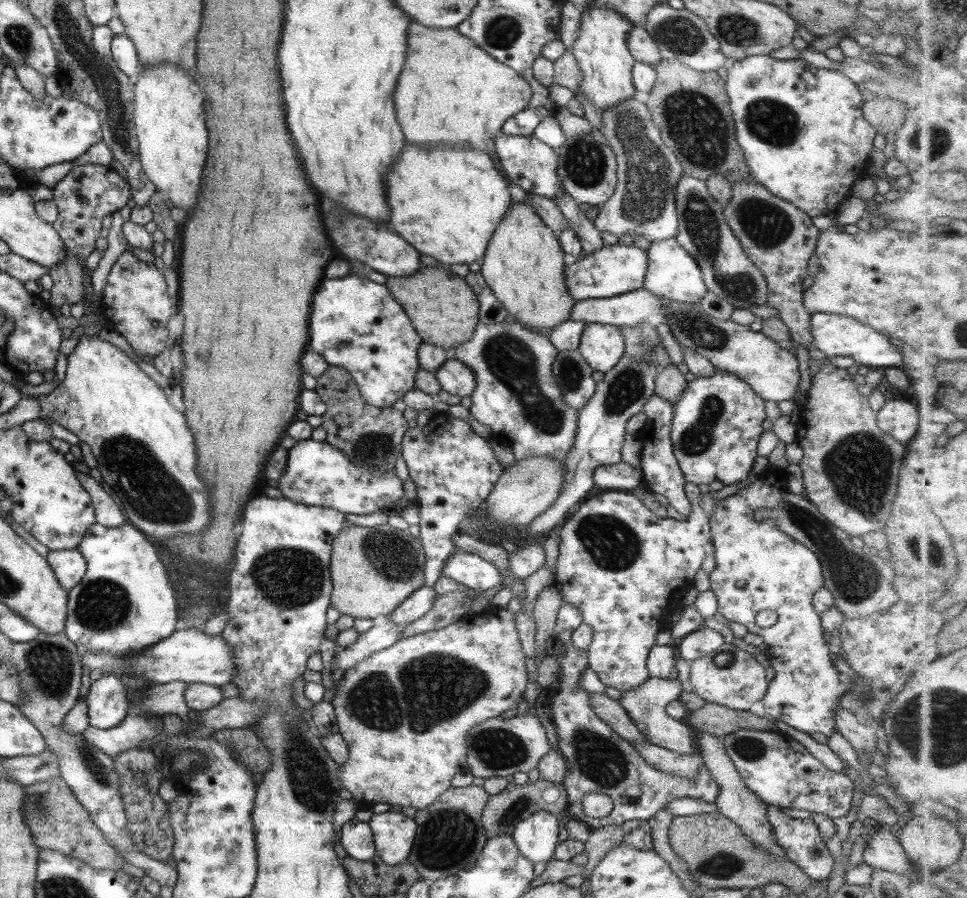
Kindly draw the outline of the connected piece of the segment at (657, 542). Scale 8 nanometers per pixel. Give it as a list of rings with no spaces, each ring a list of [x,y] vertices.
[[[693,484],[693,514],[691,518],[674,519],[673,517],[661,518],[657,517],[649,509],[647,509],[641,501],[639,501],[634,495],[626,491],[605,491],[598,496],[591,497],[580,504],[578,510],[566,520],[563,526],[559,526],[559,542],[558,542],[558,555],[555,564],[555,575],[553,583],[556,589],[561,595],[563,603],[573,603],[579,613],[581,613],[581,622],[591,627],[591,642],[587,648],[587,662],[588,668],[595,672],[597,678],[605,685],[619,690],[619,692],[627,692],[627,690],[633,690],[637,688],[641,682],[645,682],[648,677],[648,671],[646,670],[646,658],[649,654],[649,649],[655,645],[655,636],[657,632],[660,632],[663,627],[663,623],[667,620],[667,610],[670,606],[680,603],[680,598],[683,594],[693,587],[693,578],[701,566],[701,560],[705,558],[705,555],[711,555],[713,552],[713,545],[711,543],[710,525],[708,524],[708,517],[701,508],[701,488],[698,485]]]

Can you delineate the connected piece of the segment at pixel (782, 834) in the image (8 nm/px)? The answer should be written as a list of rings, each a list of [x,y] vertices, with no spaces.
[[[767,805],[766,819],[773,829],[773,834],[776,837],[776,843],[783,850],[783,854],[788,860],[794,863],[796,868],[799,868],[803,874],[810,878],[811,881],[822,881],[829,877],[832,871],[833,856],[829,854],[827,847],[821,838],[821,834],[817,830],[811,819],[795,819],[787,817],[781,811],[781,808],[775,805]]]

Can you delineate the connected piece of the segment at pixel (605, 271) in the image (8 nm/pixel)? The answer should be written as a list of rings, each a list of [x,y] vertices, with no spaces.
[[[615,243],[607,245],[581,256],[581,259],[569,266],[563,266],[563,279],[565,289],[571,295],[571,299],[580,301],[583,299],[609,298],[625,292],[642,288],[645,268],[647,268],[647,253],[637,246]]]

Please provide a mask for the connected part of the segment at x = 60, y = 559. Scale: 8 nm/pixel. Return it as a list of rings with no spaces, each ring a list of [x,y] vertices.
[[[77,549],[49,551],[44,559],[65,591],[74,587],[85,574],[85,560]]]

